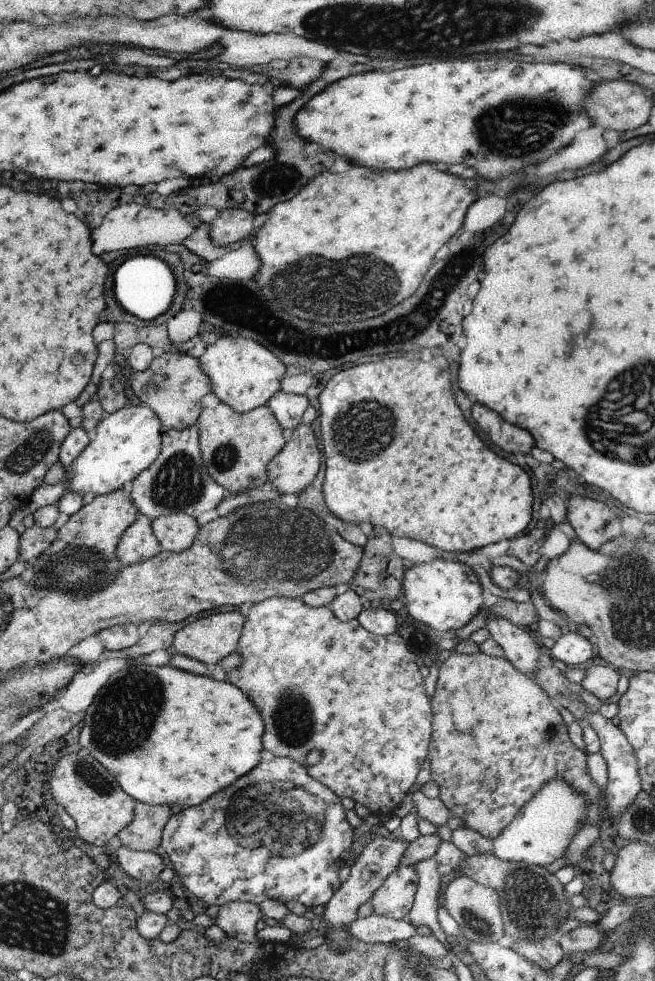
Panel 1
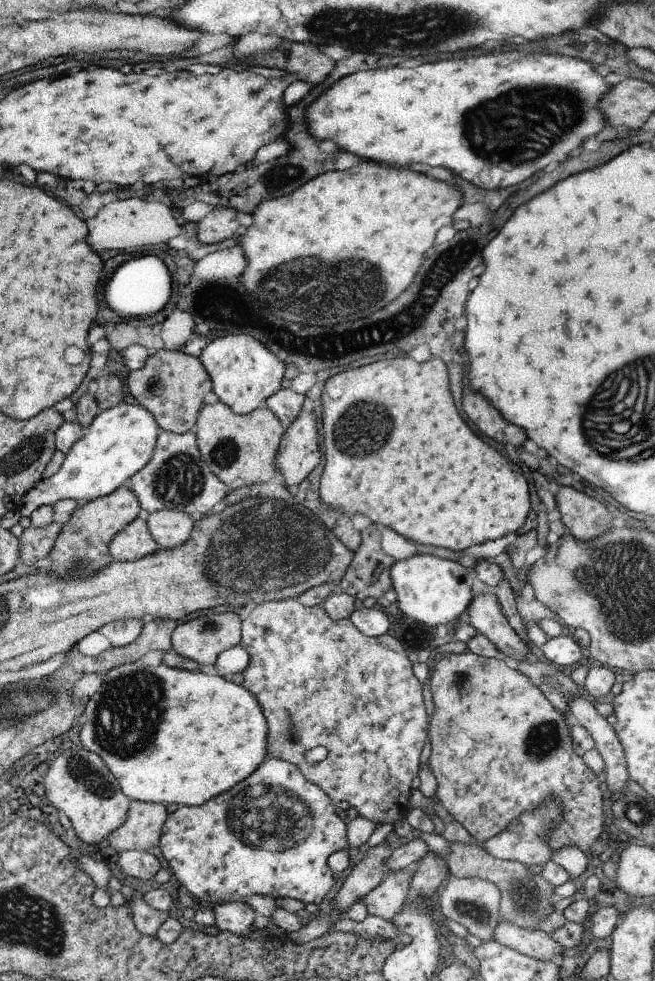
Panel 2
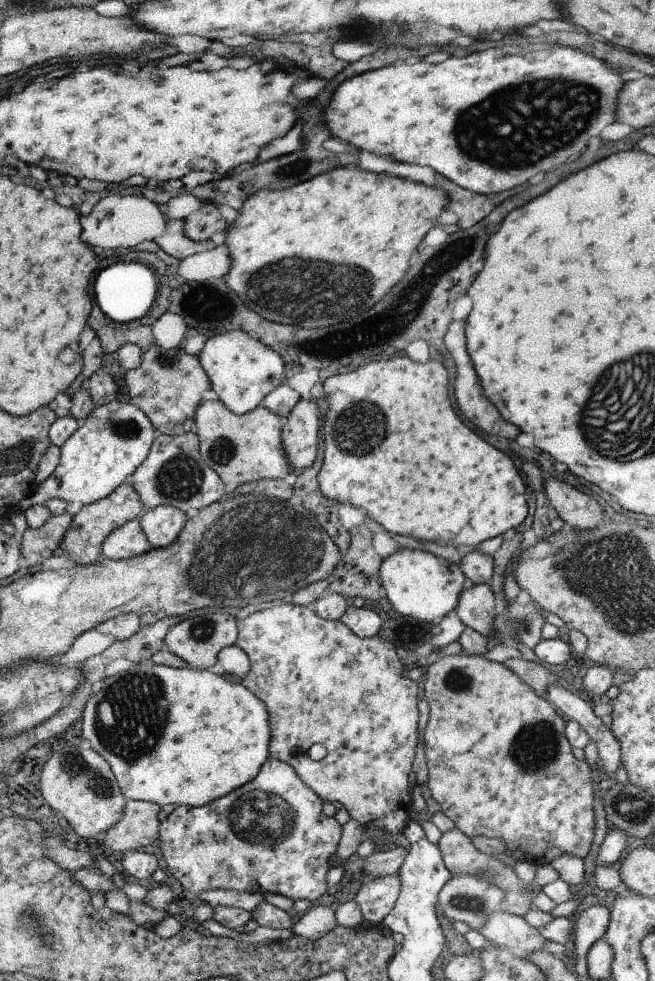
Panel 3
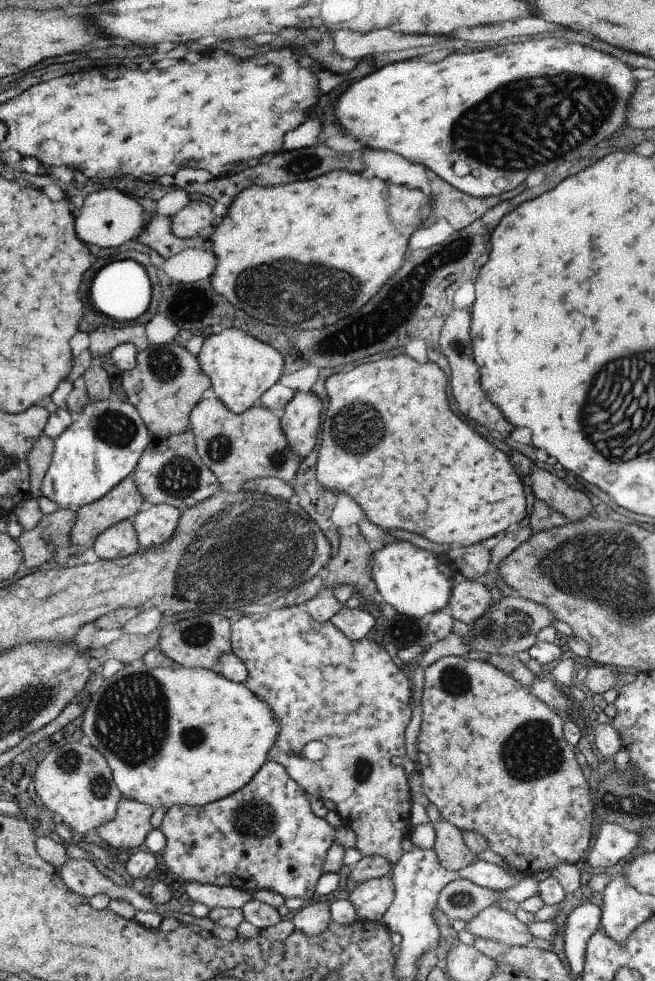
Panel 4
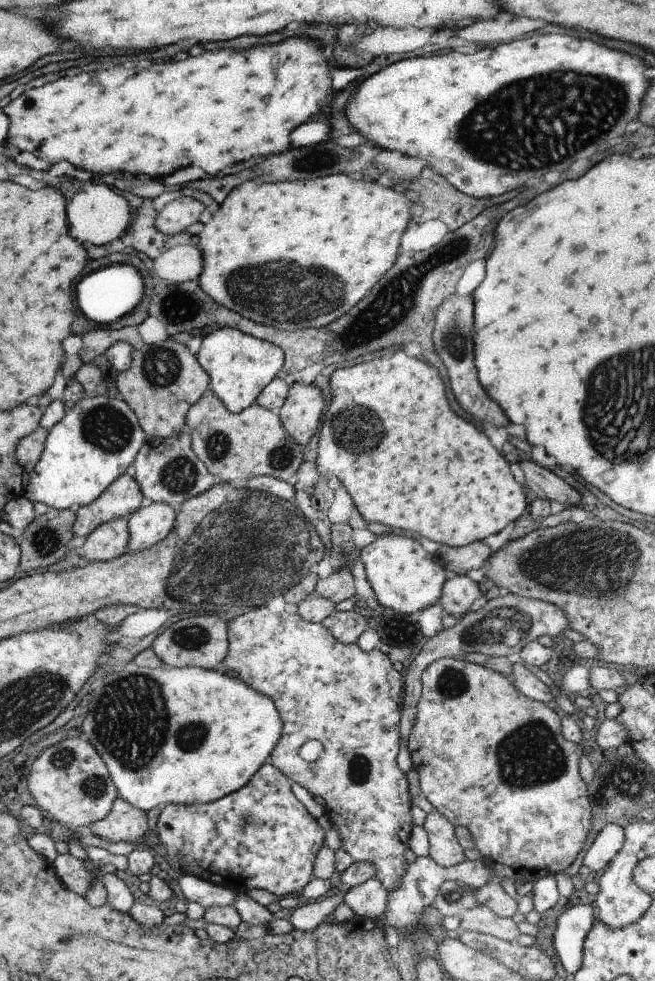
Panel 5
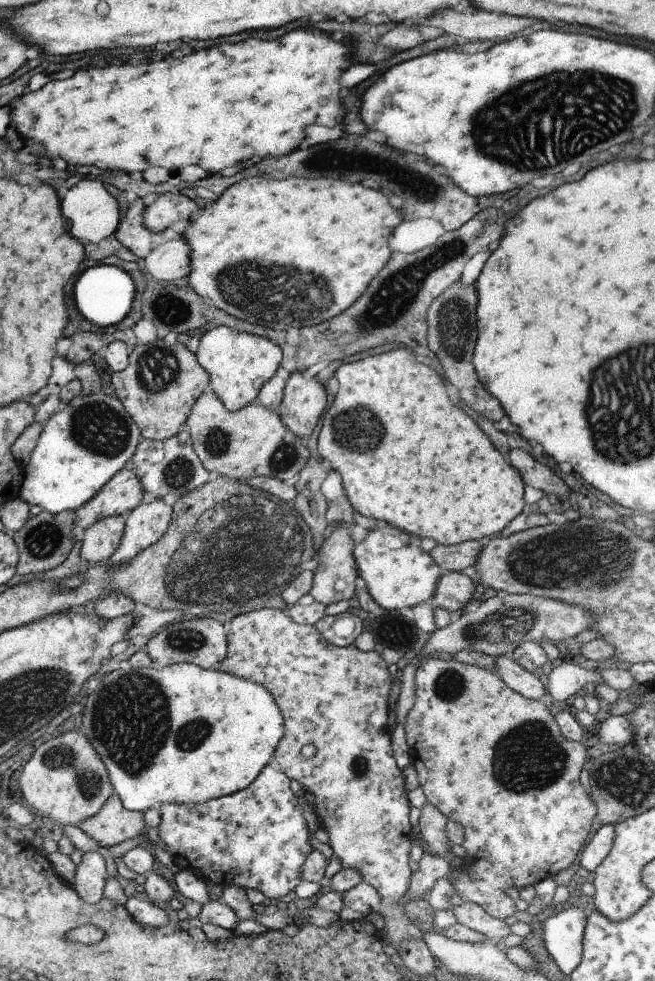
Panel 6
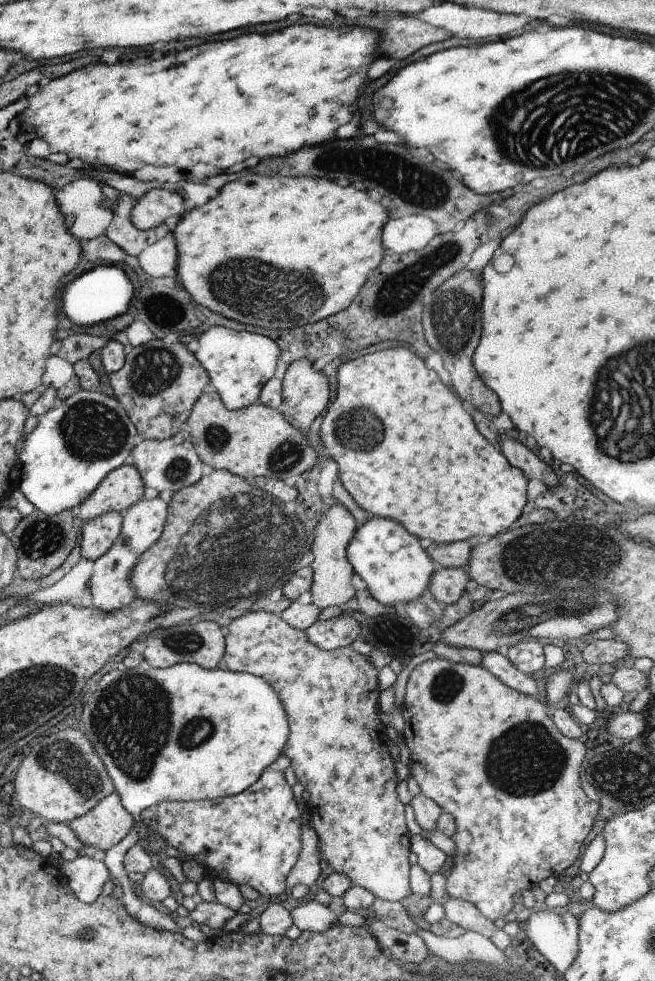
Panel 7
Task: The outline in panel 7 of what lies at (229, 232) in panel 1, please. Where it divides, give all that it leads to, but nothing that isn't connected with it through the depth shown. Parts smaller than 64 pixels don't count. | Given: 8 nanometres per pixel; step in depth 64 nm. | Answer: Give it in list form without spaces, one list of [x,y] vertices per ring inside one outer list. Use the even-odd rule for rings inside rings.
[[[151,188],[135,198],[135,204],[127,210],[129,224],[135,230],[147,230],[161,224],[165,218],[183,214],[181,198],[175,192],[167,192],[163,188]]]

